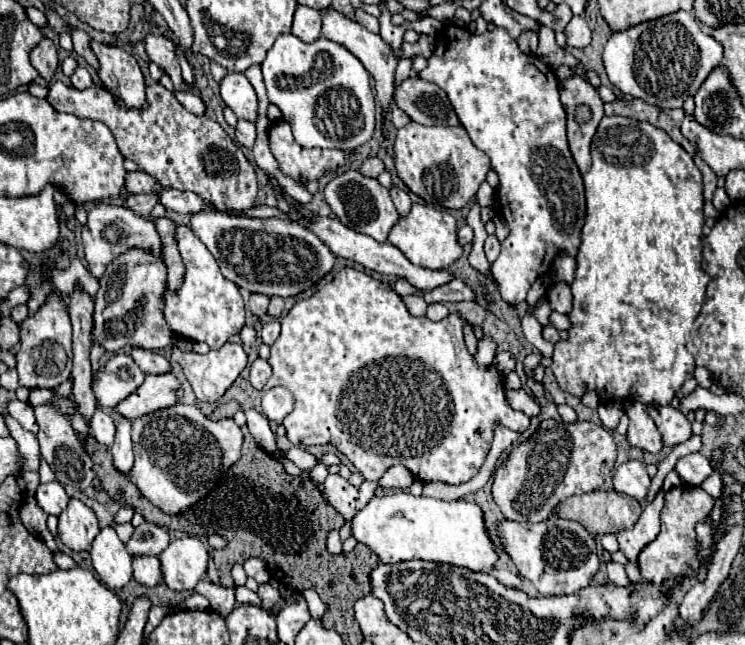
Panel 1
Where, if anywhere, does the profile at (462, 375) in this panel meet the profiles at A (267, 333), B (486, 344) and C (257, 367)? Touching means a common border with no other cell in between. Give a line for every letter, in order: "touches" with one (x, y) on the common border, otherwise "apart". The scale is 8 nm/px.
A: touches (279, 333)
B: touches (478, 363)
C: touches (270, 376)

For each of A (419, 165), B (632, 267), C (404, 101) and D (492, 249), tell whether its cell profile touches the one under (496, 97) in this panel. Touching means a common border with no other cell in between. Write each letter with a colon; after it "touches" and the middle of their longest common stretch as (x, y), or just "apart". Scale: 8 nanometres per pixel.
A: touches (475, 145)
B: touches (584, 216)
C: touches (445, 94)
D: touches (498, 254)

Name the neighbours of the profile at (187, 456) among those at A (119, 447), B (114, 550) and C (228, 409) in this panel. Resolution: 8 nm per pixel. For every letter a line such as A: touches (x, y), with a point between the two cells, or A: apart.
A: touches (131, 448)
B: apart
C: touches (219, 419)

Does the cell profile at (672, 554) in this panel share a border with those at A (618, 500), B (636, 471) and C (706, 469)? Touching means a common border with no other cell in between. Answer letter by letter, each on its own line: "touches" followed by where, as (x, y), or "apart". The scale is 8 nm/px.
A: apart
B: apart
C: touches (690, 485)

